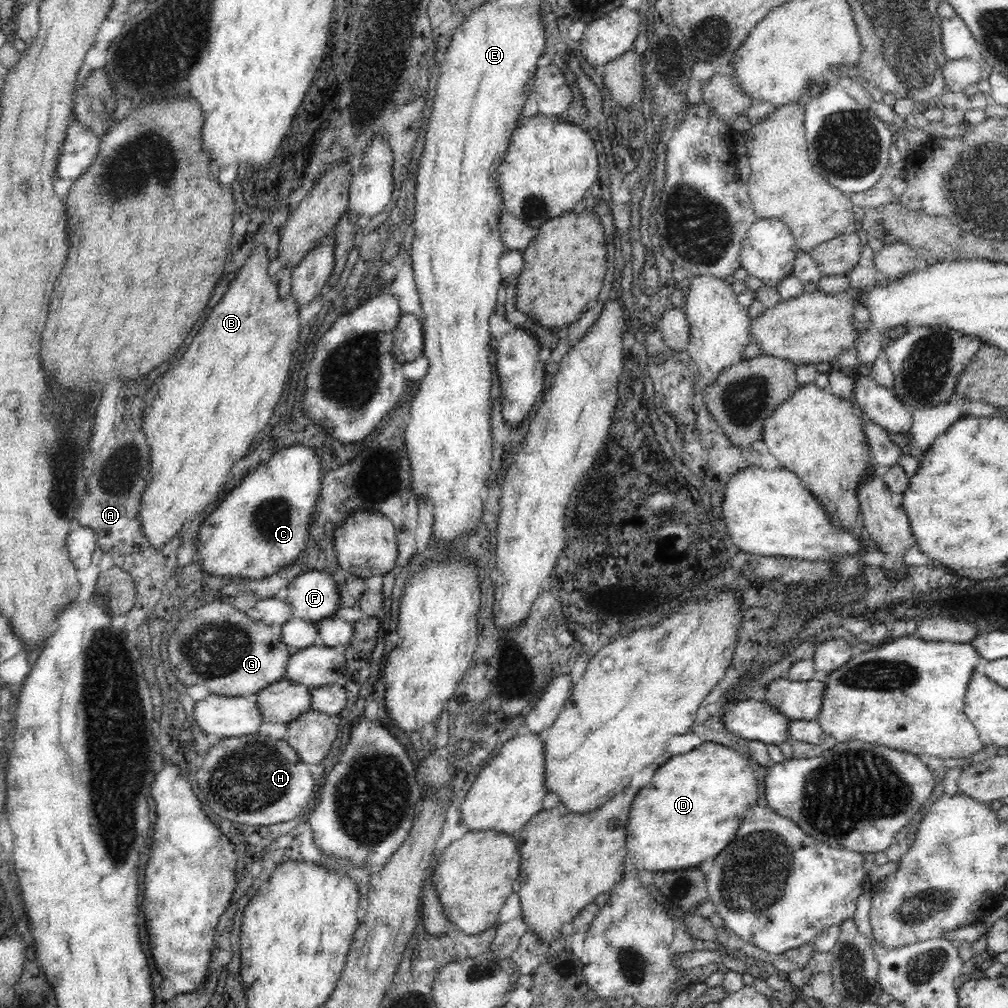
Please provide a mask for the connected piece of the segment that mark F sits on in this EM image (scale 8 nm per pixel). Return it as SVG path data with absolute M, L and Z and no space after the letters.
M304 572L290 582L286 601L295 618L317 624L338 612L341 592L332 578L324 572Z

